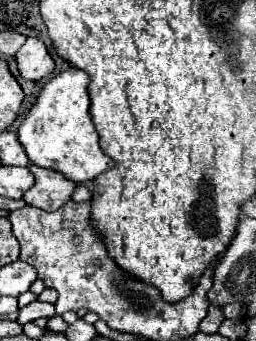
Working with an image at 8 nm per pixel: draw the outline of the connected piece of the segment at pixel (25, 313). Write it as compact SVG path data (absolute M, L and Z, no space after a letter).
M33 301L27 307L19 309L19 323L25 325L29 321L35 321L39 317L53 317L55 315L55 307L51 303L41 303L41 301Z

